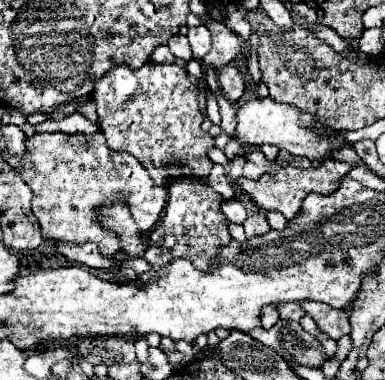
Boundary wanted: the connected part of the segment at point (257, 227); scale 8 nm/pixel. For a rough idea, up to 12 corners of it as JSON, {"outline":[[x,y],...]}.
{"outline":[[251,213],[245,221],[247,237],[269,233],[263,213]]}

